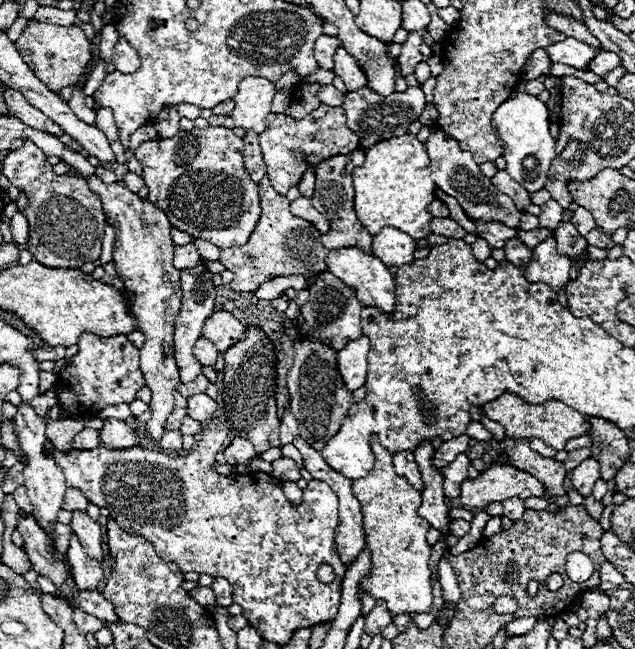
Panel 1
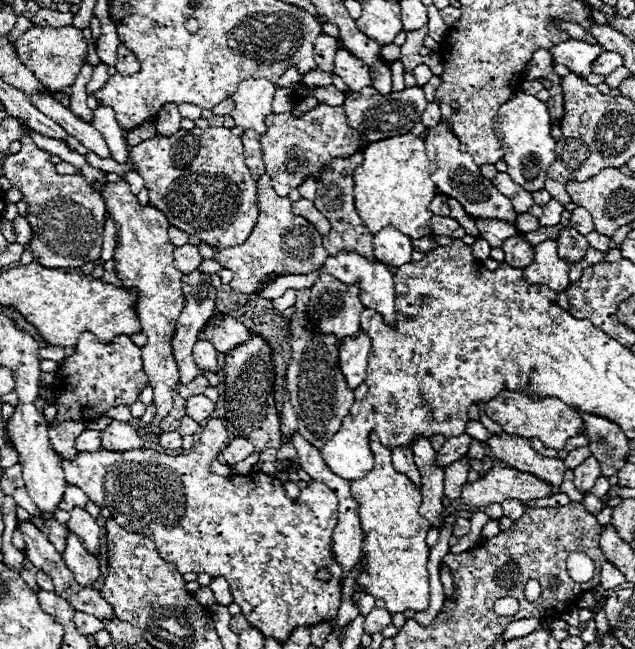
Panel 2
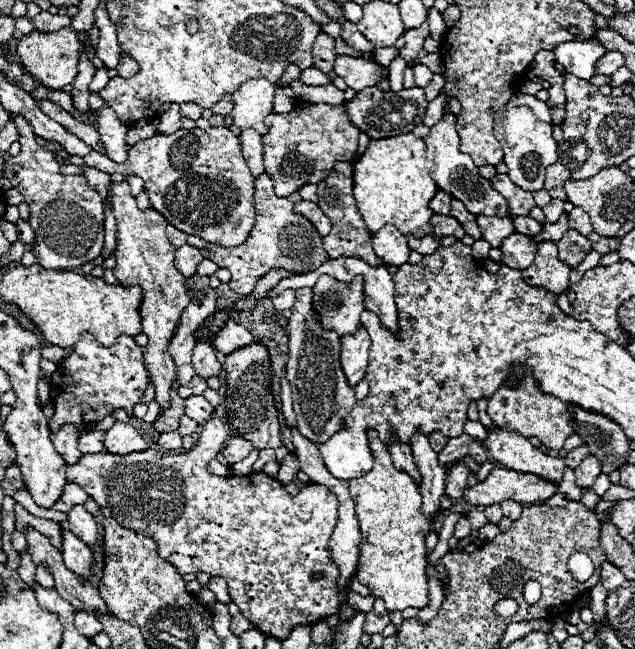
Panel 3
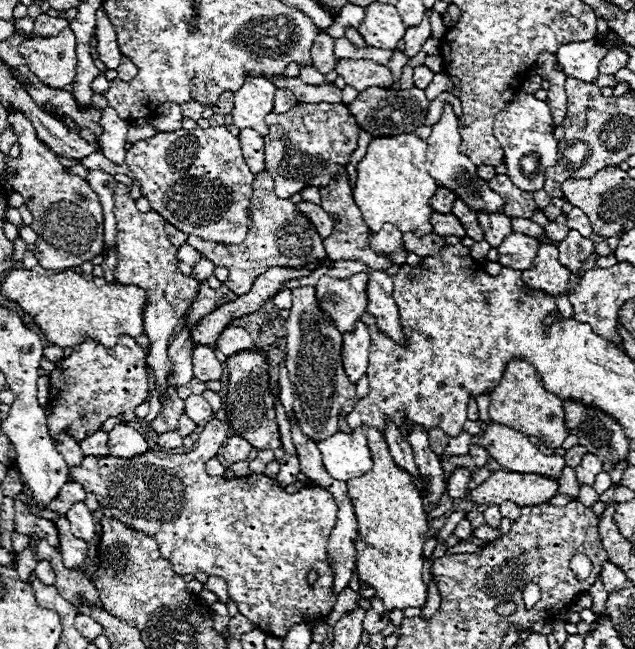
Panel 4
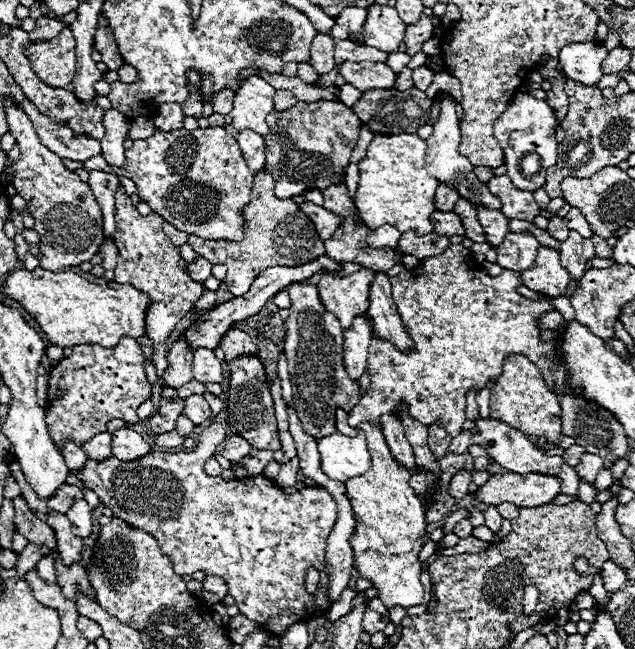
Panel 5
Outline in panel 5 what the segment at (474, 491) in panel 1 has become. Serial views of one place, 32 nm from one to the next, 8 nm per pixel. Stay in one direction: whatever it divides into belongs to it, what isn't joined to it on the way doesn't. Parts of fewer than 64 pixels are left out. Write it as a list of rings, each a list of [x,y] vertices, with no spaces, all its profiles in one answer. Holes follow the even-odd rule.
[[[498,472],[480,486],[474,496],[484,504],[502,504],[512,502],[520,508],[544,506],[550,504],[560,494],[560,480],[546,474],[516,474],[516,472]]]

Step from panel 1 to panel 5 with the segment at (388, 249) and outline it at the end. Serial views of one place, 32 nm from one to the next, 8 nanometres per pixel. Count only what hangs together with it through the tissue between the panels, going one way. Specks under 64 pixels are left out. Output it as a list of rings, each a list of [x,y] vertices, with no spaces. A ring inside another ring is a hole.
[[[382,226],[380,230],[370,230],[368,234],[368,246],[372,248],[398,248],[400,232],[394,226]]]

